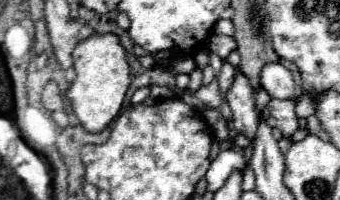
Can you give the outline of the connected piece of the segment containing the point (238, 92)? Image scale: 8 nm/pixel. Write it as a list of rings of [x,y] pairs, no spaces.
[[[236,69],[236,73],[234,73],[232,87],[228,89],[226,99],[228,99],[228,105],[230,105],[232,115],[234,115],[236,131],[254,139],[256,127],[258,127],[258,113],[254,107],[250,81],[246,79],[246,75],[240,69]]]

